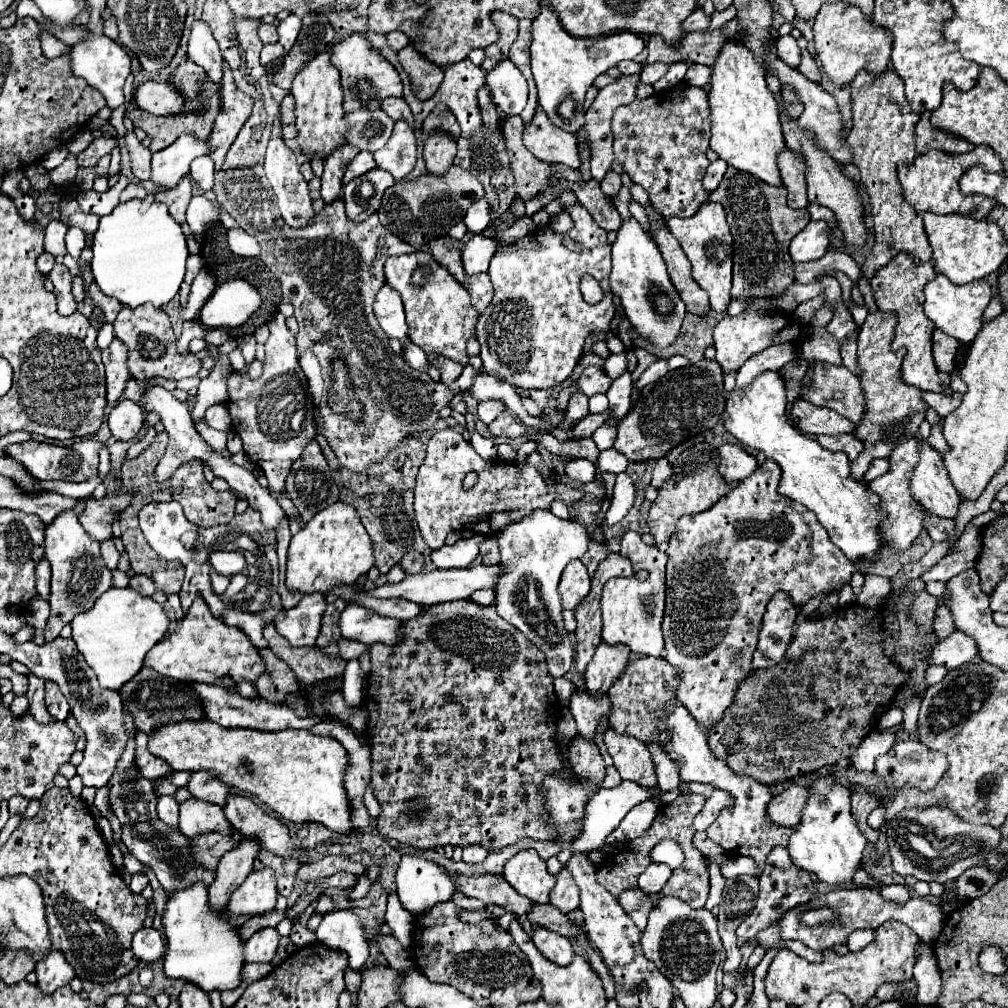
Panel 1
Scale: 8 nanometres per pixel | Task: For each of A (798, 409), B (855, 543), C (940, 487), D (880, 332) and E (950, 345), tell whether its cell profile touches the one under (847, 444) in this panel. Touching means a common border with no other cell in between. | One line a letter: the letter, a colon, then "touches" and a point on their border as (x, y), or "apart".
A: touches (833, 435)
B: touches (832, 450)
C: apart
D: touches (862, 446)
E: apart

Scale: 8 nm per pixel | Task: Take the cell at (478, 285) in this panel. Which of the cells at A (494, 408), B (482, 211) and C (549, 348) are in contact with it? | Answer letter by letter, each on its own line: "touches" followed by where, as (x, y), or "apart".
A: apart
B: apart
C: touches (493, 292)

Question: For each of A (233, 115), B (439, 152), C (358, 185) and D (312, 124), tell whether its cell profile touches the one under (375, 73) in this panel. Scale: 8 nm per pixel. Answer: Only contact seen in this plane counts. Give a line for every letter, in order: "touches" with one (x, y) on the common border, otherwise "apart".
A: apart
B: apart
C: apart
D: touches (340, 79)

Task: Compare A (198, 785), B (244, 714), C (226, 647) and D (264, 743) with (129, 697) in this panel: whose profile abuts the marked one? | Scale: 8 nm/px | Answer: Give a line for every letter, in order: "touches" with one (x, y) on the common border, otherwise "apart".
A: apart
B: touches (199, 698)
C: touches (163, 675)
D: touches (177, 720)

